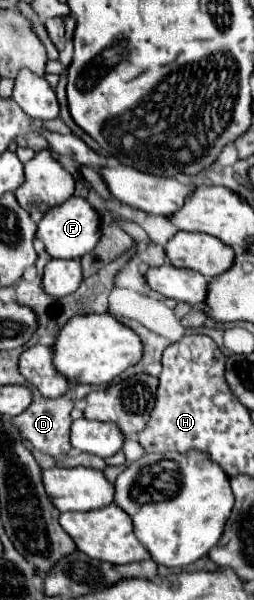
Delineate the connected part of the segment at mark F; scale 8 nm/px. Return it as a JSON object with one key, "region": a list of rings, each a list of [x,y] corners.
{"region":[[[71,197],[63,205],[49,209],[37,225],[35,237],[43,241],[45,251],[53,259],[81,259],[83,255],[91,253],[97,245],[101,231],[99,231],[99,213],[87,203],[87,199]]]}

